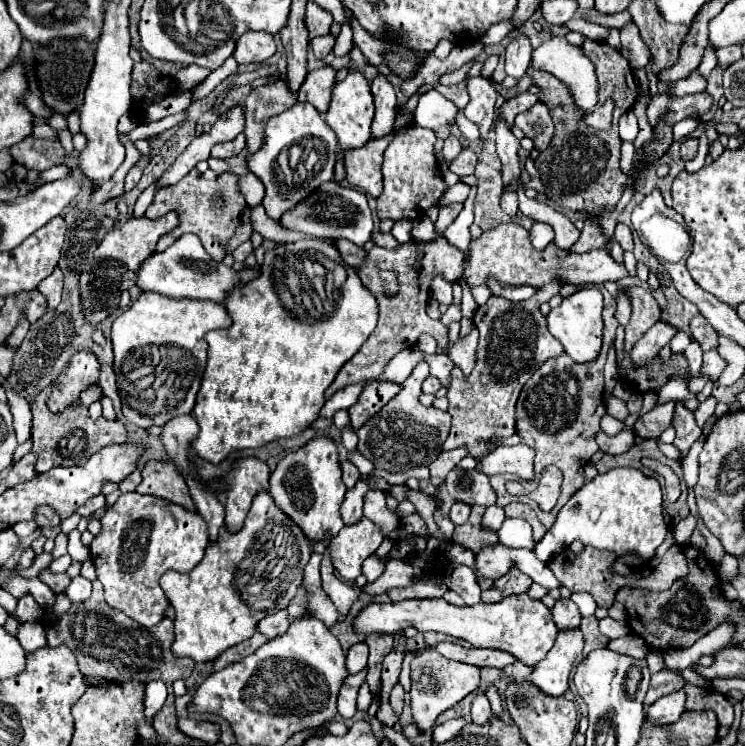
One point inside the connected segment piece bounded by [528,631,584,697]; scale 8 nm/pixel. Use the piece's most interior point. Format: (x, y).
(551, 676)

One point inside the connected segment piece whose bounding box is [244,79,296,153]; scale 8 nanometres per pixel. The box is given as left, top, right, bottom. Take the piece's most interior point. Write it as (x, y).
(263, 102)

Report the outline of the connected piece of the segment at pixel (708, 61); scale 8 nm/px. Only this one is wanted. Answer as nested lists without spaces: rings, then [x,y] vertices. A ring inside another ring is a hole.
[[[712,43],[706,45],[706,51],[704,51],[704,57],[702,57],[702,65],[698,67],[698,71],[708,77],[710,71],[716,67],[716,49],[712,47]]]

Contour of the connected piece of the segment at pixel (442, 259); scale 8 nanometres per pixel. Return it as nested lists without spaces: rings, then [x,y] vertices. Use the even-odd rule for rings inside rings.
[[[445,237],[430,242],[409,241],[403,243],[398,249],[389,250],[383,247],[372,247],[367,251],[367,259],[363,266],[356,267],[356,273],[363,285],[371,291],[378,303],[380,317],[376,329],[370,333],[368,341],[360,347],[360,351],[344,363],[340,373],[336,375],[334,383],[328,387],[326,397],[332,397],[338,389],[348,387],[352,383],[358,383],[362,379],[374,379],[382,373],[386,363],[402,349],[414,347],[418,337],[430,331],[446,331],[446,327],[440,321],[434,321],[426,313],[428,303],[428,289],[432,279],[437,275],[443,276],[450,282],[457,281],[464,273],[464,259],[462,251],[450,245]],[[393,270],[398,273],[400,281],[400,293],[396,296],[388,296],[383,292],[384,281],[380,279],[380,271]]]

